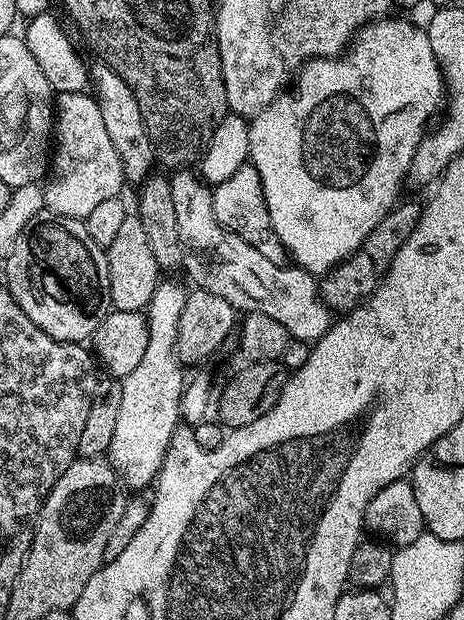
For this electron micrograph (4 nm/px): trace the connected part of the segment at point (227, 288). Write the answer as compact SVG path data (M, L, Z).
M188 169L177 170L170 179L174 214L178 217L178 237L180 244L184 247L182 271L185 271L196 282L193 284L199 290L215 293L216 296L230 301L230 305L235 307L237 312L257 311L258 313L266 313L266 317L274 317L274 321L280 322L282 329L286 329L291 338L300 339L309 345L322 338L332 326L334 315L320 298L317 276L311 275L310 272L295 265L284 266L270 261L266 257L262 257L262 253L258 253L258 249L254 249L254 245L250 245L234 232L227 231L214 217L212 191L205 186L199 174L192 172L191 175L190 172L191 170Z

